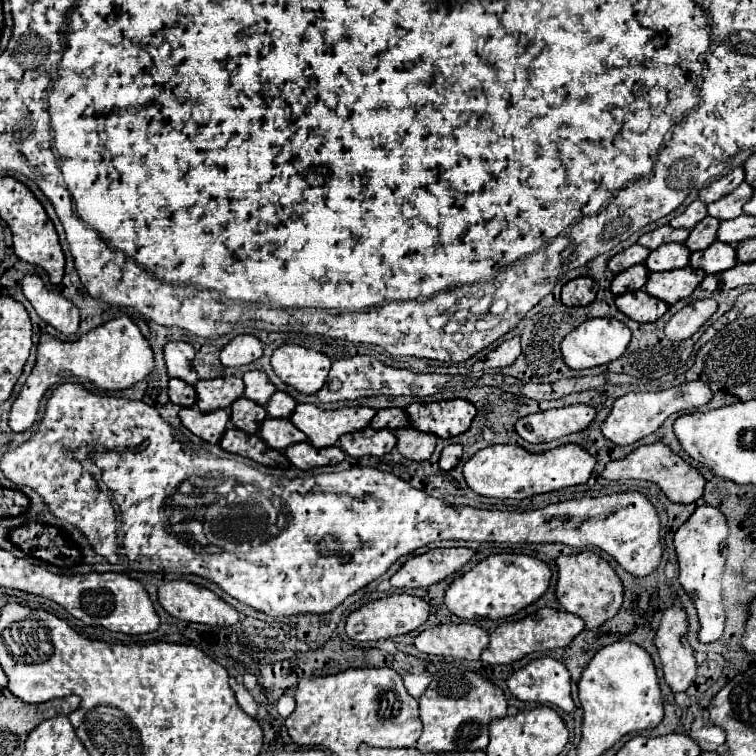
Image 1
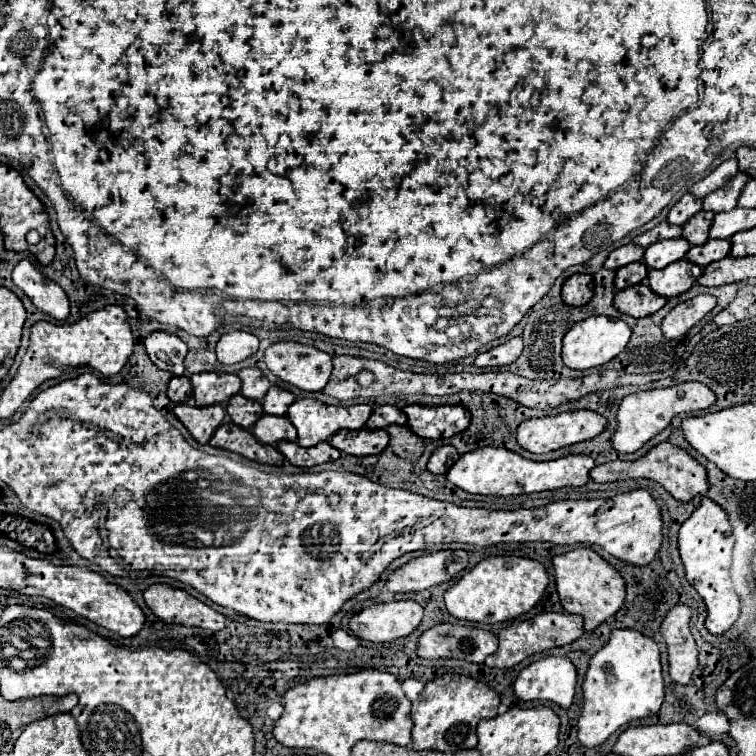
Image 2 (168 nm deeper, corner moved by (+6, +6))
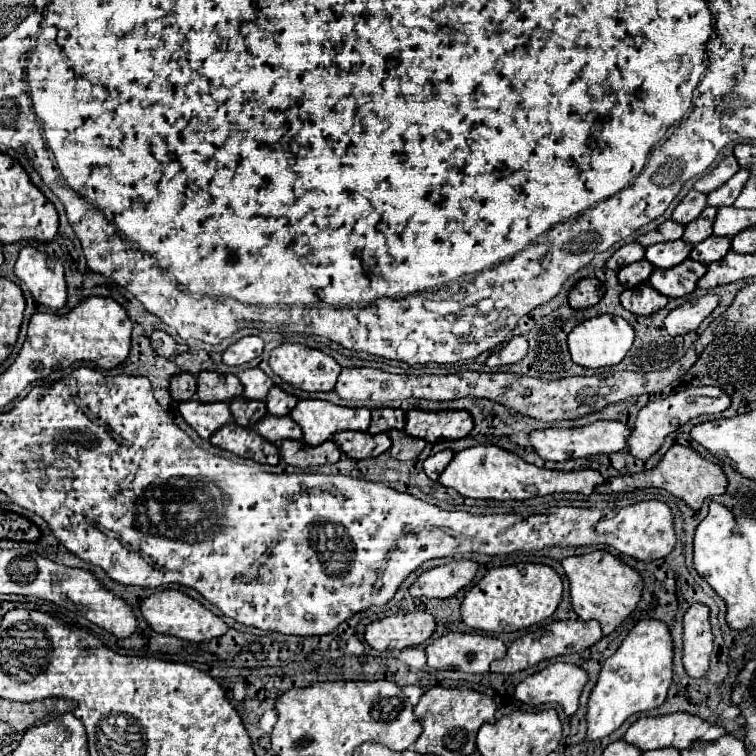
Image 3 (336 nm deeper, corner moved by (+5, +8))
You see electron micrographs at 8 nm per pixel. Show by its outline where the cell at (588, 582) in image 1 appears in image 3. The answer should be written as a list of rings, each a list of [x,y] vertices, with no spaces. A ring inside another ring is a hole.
[[[594,550],[590,554],[564,558],[560,560],[560,564],[570,582],[570,604],[574,612],[582,620],[598,620],[604,636],[614,632],[614,628],[622,624],[622,620],[636,608],[642,594],[642,578],[634,568],[626,566],[612,554]]]

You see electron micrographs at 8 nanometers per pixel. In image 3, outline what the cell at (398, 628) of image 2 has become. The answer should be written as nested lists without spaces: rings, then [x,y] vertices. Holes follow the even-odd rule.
[[[428,612],[392,614],[366,626],[364,638],[376,650],[400,650],[426,642],[436,628],[434,616]]]

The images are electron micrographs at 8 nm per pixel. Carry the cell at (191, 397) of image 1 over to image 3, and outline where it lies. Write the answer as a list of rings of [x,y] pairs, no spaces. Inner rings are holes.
[[[180,372],[170,380],[170,396],[176,402],[192,400],[196,394],[196,378],[188,372]]]

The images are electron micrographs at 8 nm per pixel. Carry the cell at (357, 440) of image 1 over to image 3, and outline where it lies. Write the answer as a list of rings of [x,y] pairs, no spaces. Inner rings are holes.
[[[336,432],[334,442],[350,458],[370,458],[386,452],[390,448],[388,434],[368,434],[368,432]]]

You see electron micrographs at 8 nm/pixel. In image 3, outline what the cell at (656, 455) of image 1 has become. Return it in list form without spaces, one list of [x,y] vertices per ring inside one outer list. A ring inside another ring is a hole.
[[[672,444],[670,450],[660,458],[658,466],[652,470],[644,470],[638,474],[624,474],[624,476],[616,476],[616,478],[608,478],[604,484],[596,486],[596,492],[600,494],[610,494],[610,492],[628,492],[634,488],[664,488],[666,492],[674,494],[676,498],[684,500],[690,508],[700,510],[702,502],[708,496],[716,496],[716,494],[724,494],[726,490],[726,476],[722,472],[722,468],[714,462],[704,460],[698,452],[694,452],[688,446],[680,446],[680,444]]]

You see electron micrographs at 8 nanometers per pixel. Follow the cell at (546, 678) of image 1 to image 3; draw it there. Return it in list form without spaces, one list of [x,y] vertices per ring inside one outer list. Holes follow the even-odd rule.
[[[554,662],[540,672],[530,674],[516,686],[516,698],[524,704],[560,704],[566,716],[578,708],[580,692],[586,684],[586,670],[576,664]]]

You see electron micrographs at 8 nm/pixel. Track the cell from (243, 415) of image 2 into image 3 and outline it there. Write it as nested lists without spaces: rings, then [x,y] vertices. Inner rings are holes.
[[[236,396],[230,400],[230,412],[236,420],[236,424],[244,428],[254,428],[260,418],[264,418],[266,412],[266,402],[262,400],[248,400],[244,396]]]

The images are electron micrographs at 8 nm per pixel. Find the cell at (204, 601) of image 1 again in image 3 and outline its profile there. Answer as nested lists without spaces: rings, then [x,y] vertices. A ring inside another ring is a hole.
[[[180,590],[154,592],[152,596],[148,596],[142,602],[142,614],[144,614],[146,622],[152,626],[152,630],[168,634],[168,636],[178,636],[178,638],[184,638],[190,642],[204,642],[204,640],[222,636],[230,630],[228,624],[220,616],[216,616],[204,604],[200,604],[196,598],[190,598],[188,594],[184,594]]]

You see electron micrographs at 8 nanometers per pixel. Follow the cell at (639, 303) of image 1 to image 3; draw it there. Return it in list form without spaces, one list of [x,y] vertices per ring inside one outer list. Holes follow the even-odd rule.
[[[644,282],[642,286],[624,290],[620,294],[620,302],[628,312],[638,314],[638,316],[648,316],[648,314],[654,314],[660,308],[664,308],[668,298],[664,294],[658,294],[648,282]]]

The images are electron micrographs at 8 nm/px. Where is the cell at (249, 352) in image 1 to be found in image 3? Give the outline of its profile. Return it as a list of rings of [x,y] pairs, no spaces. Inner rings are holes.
[[[244,336],[244,338],[240,338],[238,342],[234,342],[232,346],[228,346],[222,352],[222,362],[230,364],[230,366],[246,364],[246,362],[254,360],[256,356],[260,356],[262,348],[264,348],[262,338],[258,338],[258,336]]]

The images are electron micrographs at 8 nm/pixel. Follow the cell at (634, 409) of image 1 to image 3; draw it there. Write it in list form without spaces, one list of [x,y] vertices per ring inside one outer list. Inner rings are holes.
[[[696,386],[696,388],[686,388],[680,392],[672,392],[666,398],[658,398],[658,400],[650,400],[644,408],[640,408],[632,434],[628,436],[628,450],[632,456],[636,458],[650,458],[664,442],[664,438],[674,432],[676,428],[680,428],[682,424],[686,424],[690,418],[696,418],[700,414],[718,414],[722,410],[726,410],[730,406],[730,396],[714,386]]]

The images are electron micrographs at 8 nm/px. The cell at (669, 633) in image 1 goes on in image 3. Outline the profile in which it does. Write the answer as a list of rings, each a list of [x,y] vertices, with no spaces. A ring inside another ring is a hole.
[[[692,604],[682,620],[684,650],[682,662],[690,678],[706,676],[712,654],[712,632],[708,622],[708,608],[704,604]]]

